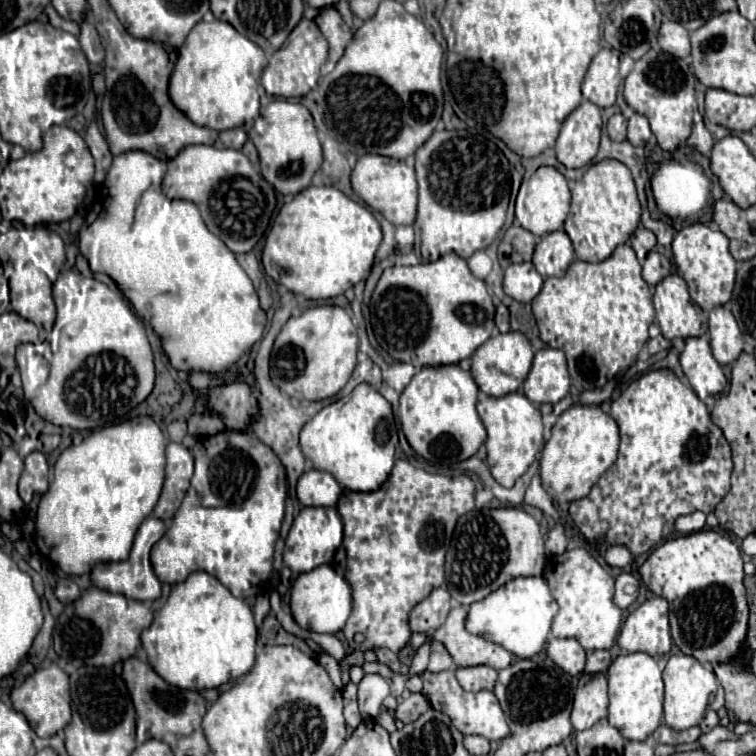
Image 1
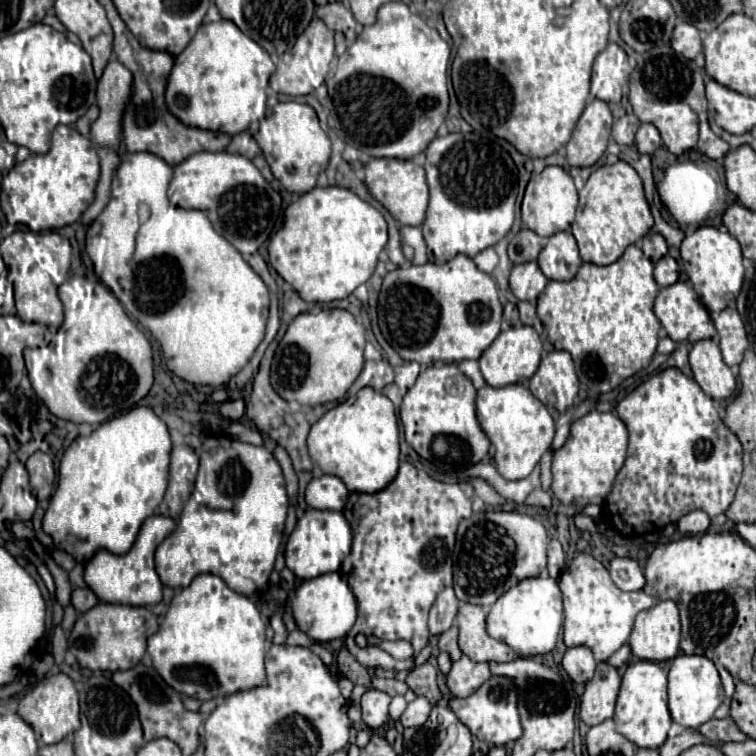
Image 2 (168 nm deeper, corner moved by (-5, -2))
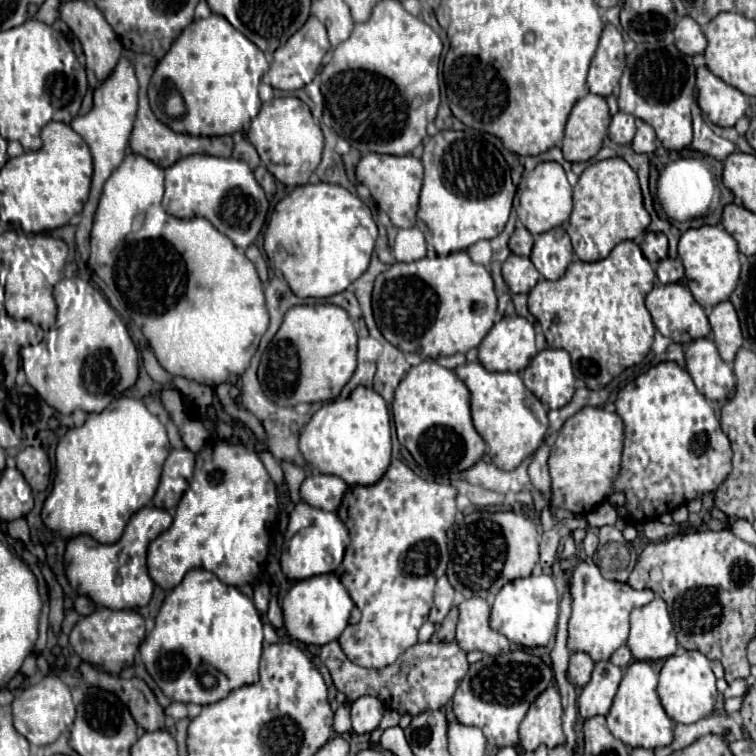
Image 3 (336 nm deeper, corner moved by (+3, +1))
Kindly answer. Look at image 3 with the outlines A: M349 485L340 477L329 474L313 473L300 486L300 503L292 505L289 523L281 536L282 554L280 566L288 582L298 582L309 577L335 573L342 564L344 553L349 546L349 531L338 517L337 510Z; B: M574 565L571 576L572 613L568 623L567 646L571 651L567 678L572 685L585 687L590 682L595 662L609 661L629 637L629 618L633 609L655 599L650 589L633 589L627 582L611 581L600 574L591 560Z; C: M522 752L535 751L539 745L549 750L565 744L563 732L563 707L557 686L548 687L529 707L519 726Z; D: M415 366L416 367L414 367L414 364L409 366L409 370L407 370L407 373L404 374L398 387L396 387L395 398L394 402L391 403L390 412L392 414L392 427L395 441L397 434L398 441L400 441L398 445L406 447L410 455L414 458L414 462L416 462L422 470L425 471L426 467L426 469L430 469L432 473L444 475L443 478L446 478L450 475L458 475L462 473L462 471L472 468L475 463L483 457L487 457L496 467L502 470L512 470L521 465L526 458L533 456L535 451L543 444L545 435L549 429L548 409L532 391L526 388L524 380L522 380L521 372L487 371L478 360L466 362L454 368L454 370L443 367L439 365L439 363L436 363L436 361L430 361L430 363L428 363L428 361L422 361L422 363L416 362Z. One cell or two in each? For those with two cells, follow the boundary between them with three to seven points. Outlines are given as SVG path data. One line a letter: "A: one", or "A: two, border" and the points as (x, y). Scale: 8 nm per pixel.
A: two, border (301, 500), (318, 508), (336, 512)
B: two, border (571, 653), (577, 651), (585, 652), (594, 662)
C: one
D: two, border (454, 370), (453, 372), (469, 390), (472, 424), (485, 443), (486, 456)

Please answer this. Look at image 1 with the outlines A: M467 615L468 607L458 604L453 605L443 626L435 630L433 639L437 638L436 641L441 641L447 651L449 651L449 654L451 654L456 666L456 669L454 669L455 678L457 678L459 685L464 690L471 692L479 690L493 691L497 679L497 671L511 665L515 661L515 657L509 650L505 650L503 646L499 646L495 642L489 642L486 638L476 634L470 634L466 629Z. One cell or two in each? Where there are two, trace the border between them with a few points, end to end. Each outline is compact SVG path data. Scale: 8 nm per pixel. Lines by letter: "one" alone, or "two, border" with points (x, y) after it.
A: two, border (456, 668), (483, 664), (494, 667), (497, 670)

